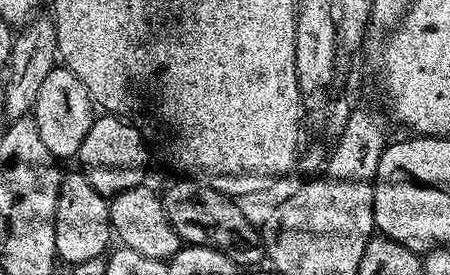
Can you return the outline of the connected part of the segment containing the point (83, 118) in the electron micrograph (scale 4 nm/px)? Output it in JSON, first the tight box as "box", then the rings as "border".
{"box":[34,65,94,161],"border":[[[58,65],[46,76],[46,82],[38,92],[34,118],[46,149],[50,149],[50,153],[55,155],[57,160],[65,161],[64,159],[70,158],[71,155],[72,158],[79,156],[82,141],[86,141],[86,133],[90,133],[94,104],[86,85],[82,85],[82,81],[74,77],[69,67]]]}

